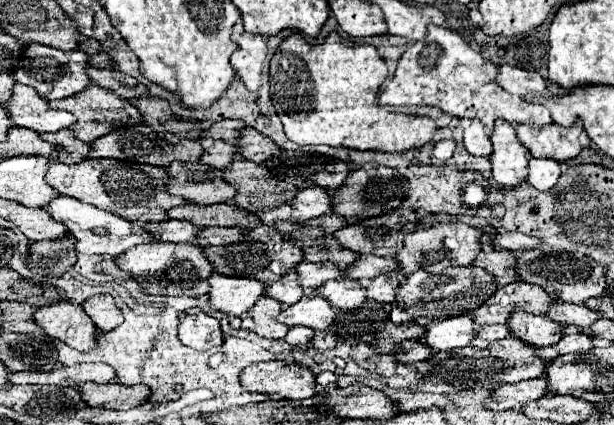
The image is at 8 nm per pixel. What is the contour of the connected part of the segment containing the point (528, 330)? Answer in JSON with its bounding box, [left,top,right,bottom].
[506,312,564,348]

